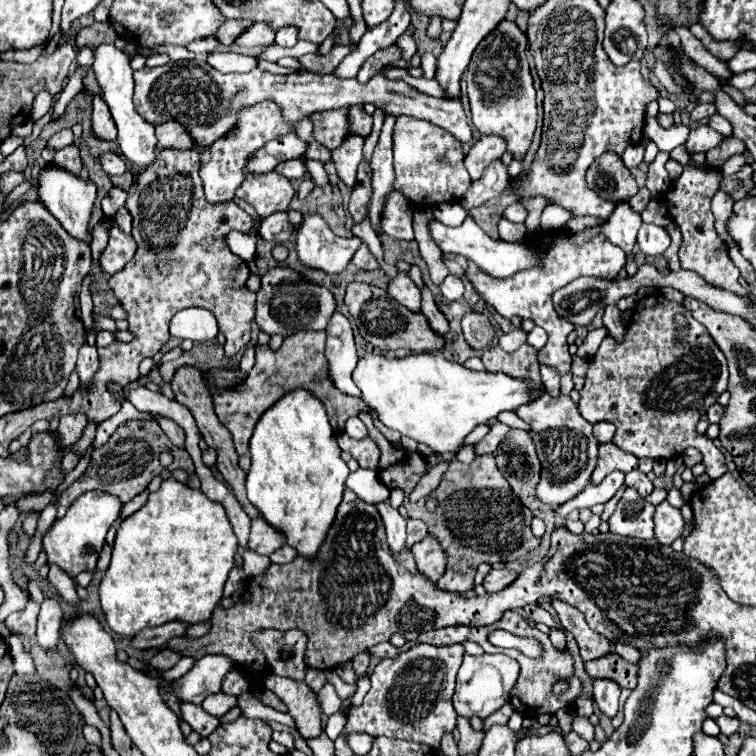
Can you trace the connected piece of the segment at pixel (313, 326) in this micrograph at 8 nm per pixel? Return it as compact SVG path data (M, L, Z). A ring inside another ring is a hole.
M292 267L268 269L260 281L260 291L256 293L256 323L262 331L270 335L288 337L298 331L320 331L326 329L330 315L336 309L334 295L318 283L304 279Z

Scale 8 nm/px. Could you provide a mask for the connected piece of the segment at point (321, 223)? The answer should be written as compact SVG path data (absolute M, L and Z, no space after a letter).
M314 213L314 215L306 215L304 221L300 223L298 227L298 257L304 265L310 265L310 267L318 267L326 273L340 273L344 271L344 267L350 263L352 255L356 253L356 249L360 247L360 239L352 237L352 239L342 239L342 237L336 237L330 227L326 225L326 221Z

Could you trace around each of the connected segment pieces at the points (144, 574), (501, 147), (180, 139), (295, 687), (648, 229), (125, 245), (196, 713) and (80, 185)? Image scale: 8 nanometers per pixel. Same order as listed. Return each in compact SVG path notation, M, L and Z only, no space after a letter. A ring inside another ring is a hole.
M174 479L162 481L160 489L150 493L146 505L124 519L116 533L112 561L100 581L100 605L110 629L118 635L134 637L142 629L168 621L184 621L188 625L206 621L220 603L236 551L236 535L222 503L208 499L200 489L192 489L186 483Z
M484 135L480 141L476 141L470 149L470 153L464 157L466 169L470 177L476 181L482 177L482 171L486 165L498 157L502 157L506 151L506 139L500 135Z
M174 121L158 123L158 125L154 125L154 129L156 129L156 139L158 139L158 149L160 151L164 147L172 147L172 149L178 149L178 151L194 147L186 129L182 125L174 123Z
M268 673L262 683L286 703L288 713L294 717L296 729L304 741L314 739L322 733L320 705L316 701L316 693L312 693L306 683L284 679L276 673Z
M642 223L638 231L638 247L644 255L662 255L670 245L670 235L664 227Z
M112 225L110 229L110 241L108 247L104 249L102 257L100 257L100 269L110 277L116 271L120 271L134 255L136 251L136 243L130 235L124 235L116 225Z
M182 703L180 705L180 711L182 711L182 719L196 731L200 733L202 737L208 737L218 725L218 717L206 713L200 705L194 705L194 703Z
M44 167L38 175L38 197L46 205L46 209L60 221L60 225L78 241L92 243L92 231L88 227L92 203L96 199L96 185L92 181L82 181L78 175L66 173L62 169Z

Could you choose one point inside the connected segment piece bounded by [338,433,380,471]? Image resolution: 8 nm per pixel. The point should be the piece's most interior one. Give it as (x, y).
(365, 451)

